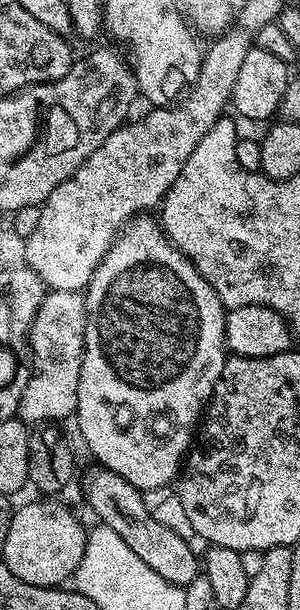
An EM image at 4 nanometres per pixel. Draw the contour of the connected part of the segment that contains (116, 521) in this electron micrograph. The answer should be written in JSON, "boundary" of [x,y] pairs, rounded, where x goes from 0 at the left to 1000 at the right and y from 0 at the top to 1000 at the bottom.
{"boundary":[[[313,764],[313,772],[283,779],[283,818],[297,831],[327,844],[347,862],[383,867],[423,895],[470,915],[490,928],[517,933],[543,952],[557,952],[587,962],[620,962],[663,939],[663,910],[643,905],[643,890],[633,885],[597,880],[573,867],[557,867],[517,854],[510,839],[483,826],[483,815],[463,800],[437,795],[397,775],[363,770],[360,764]]]}

